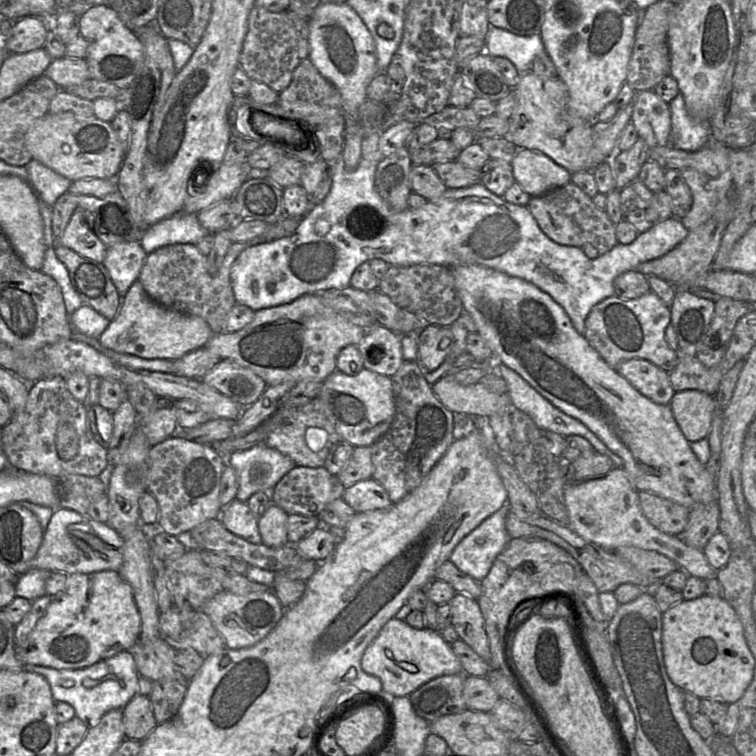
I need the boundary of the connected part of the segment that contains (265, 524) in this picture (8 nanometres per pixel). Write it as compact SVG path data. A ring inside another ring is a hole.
M271 503L258 517L258 528L263 544L270 547L289 544L287 541L288 516L283 509Z

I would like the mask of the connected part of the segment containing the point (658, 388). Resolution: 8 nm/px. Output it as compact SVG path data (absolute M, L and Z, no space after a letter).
M634 358L621 362L618 373L641 394L657 404L668 405L675 393L669 373L646 359Z

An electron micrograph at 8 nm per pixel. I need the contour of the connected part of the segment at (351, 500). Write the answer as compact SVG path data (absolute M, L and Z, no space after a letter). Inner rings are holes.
M372 477L346 487L342 499L355 513L386 509L392 505L385 488Z

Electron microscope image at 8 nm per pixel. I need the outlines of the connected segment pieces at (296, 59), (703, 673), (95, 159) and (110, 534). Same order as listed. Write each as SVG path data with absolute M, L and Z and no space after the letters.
M255 4L248 16L239 66L252 80L262 82L278 93L284 91L291 83L296 67L309 58L310 20L290 10L270 12Z
M722 596L683 599L663 612L662 648L670 680L700 699L737 703L753 680L755 658L737 612Z
M72 112L47 113L25 135L32 159L41 162L71 182L80 179L115 179L125 151L111 124L96 118L81 118Z
M58 507L44 531L42 544L30 563L30 569L63 572L67 575L105 570L117 571L123 562L124 540L108 523Z

